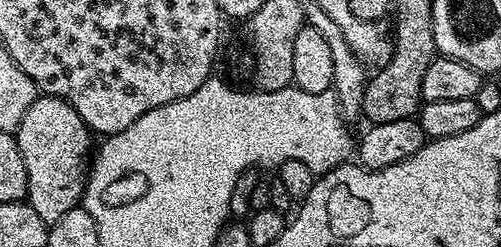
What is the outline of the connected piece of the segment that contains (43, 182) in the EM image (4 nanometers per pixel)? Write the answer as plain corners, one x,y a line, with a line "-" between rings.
38,94
32,106
22,112
16,135
20,158
24,158
24,170
28,174
25,203
30,204
42,221
51,226
68,211
79,207
83,199
92,133
68,102

